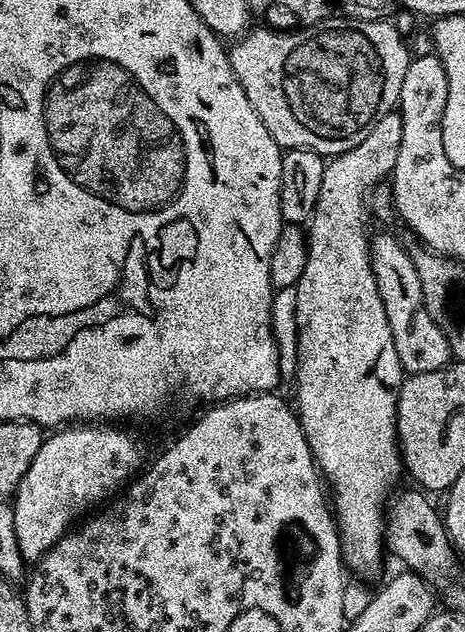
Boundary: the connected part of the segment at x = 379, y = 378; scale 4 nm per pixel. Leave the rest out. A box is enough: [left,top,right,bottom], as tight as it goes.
[294,110,406,576]

